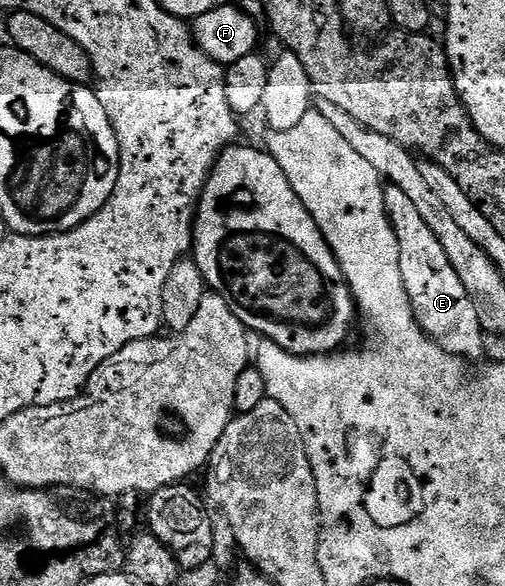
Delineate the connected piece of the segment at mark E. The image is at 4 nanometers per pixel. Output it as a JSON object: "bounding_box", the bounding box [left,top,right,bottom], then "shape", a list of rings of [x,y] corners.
{"bounding_box":[383,184,487,359],"shape":[[[387,184],[383,197],[387,217],[399,241],[403,288],[407,291],[411,311],[419,327],[431,340],[454,357],[471,359],[470,357],[480,356],[482,348],[486,345],[485,339],[487,340],[480,323],[480,315],[476,315],[476,307],[468,291],[464,291],[464,283],[460,283],[456,267],[448,263],[448,255],[444,255],[440,239],[436,239],[432,227],[424,223],[420,211],[412,204],[412,199],[408,199],[408,195],[400,191],[400,187]]]}

